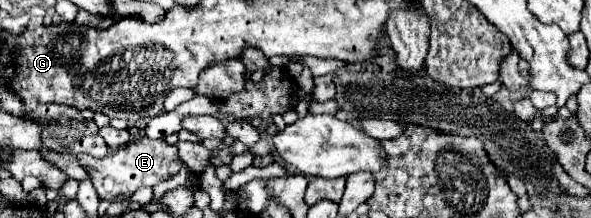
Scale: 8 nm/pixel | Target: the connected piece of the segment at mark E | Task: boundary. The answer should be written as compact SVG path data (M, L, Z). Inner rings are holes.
M149 137L133 139L131 143L127 143L121 149L111 151L103 159L95 159L95 157L89 157L89 155L75 155L75 159L89 173L97 193L101 193L101 199L109 199L109 201L129 199L141 185L155 187L161 181L174 177L185 166L185 163L177 155L175 145L167 145L163 139L153 141Z

